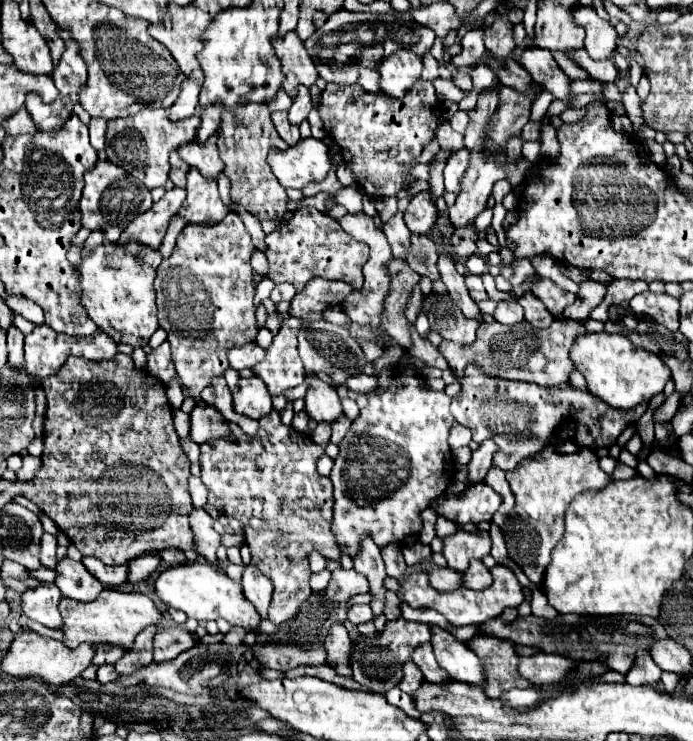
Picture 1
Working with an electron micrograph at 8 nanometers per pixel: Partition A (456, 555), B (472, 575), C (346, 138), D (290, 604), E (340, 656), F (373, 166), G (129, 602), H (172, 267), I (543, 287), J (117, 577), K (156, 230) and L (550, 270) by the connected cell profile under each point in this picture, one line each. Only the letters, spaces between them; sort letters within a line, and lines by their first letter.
A
B
C F
D
E
G
H
I
J
K
L

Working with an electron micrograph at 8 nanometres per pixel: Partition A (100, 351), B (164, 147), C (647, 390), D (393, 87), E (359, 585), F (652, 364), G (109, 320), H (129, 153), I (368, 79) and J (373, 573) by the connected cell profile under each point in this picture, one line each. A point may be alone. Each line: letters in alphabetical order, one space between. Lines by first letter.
A
B H
C F
D
E
G
I
J

